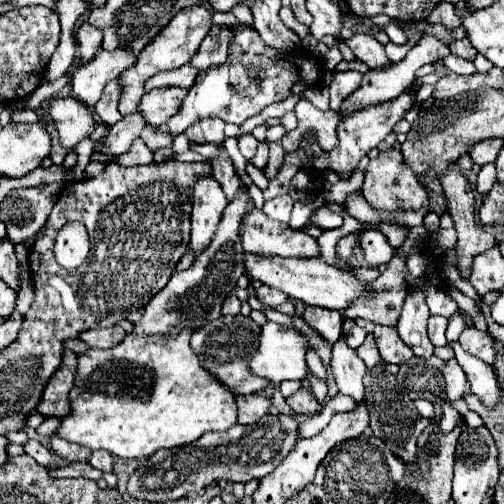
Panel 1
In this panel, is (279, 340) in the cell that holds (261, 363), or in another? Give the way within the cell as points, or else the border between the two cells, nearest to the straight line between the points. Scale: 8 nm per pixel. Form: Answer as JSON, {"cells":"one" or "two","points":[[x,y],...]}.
{"cells":"one","points":[[270,352]]}

